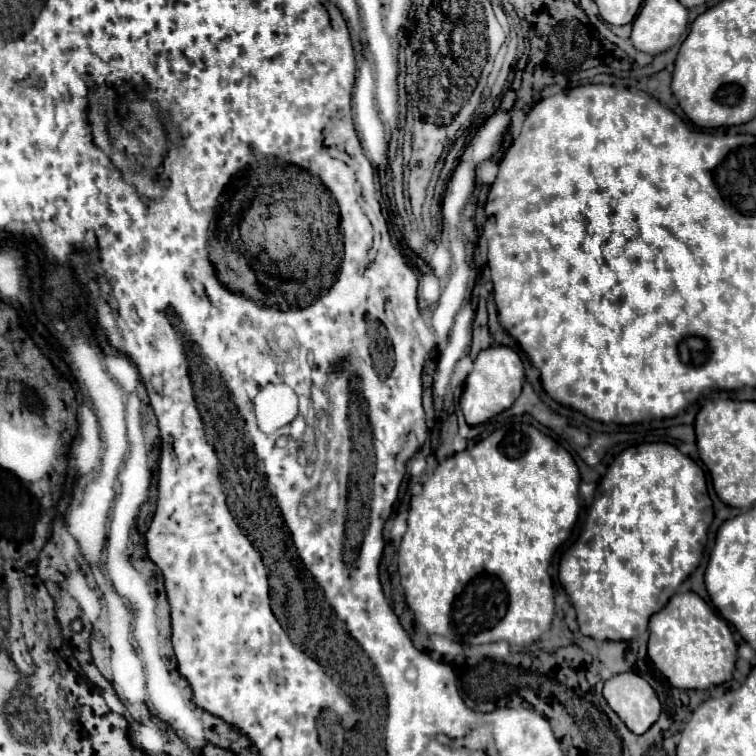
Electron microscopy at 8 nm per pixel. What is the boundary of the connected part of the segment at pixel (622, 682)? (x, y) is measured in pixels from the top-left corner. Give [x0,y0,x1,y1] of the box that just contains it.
[603,672,661,734]

